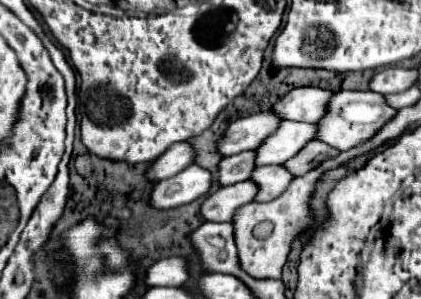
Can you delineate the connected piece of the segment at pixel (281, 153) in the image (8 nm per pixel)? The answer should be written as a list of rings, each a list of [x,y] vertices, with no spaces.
[[[285,120],[283,126],[263,142],[257,150],[257,166],[263,164],[285,164],[291,160],[307,142],[315,140],[319,134],[317,124],[307,122],[289,122]]]

